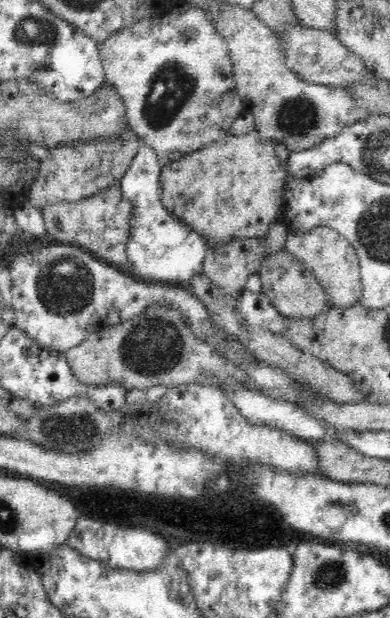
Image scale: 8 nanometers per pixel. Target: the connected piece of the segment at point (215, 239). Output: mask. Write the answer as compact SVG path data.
M254 129L254 131L246 133L246 135L228 133L224 135L224 137L220 137L218 141L214 141L214 143L210 143L208 146L204 147L204 149L200 149L200 151L194 151L194 153L190 153L190 155L186 155L179 160L174 160L173 162L163 165L161 167L160 178L157 179L156 188L160 191L159 196L164 207L166 207L172 215L175 215L178 219L187 223L189 227L193 227L200 235L203 235L207 241L208 249L212 250L218 245L224 245L232 241L232 239L258 239L265 237L272 223L276 221L279 210L282 209L282 199L287 179L288 176L285 172L285 168L276 153L275 142L264 139L263 136L259 134L259 131Z

